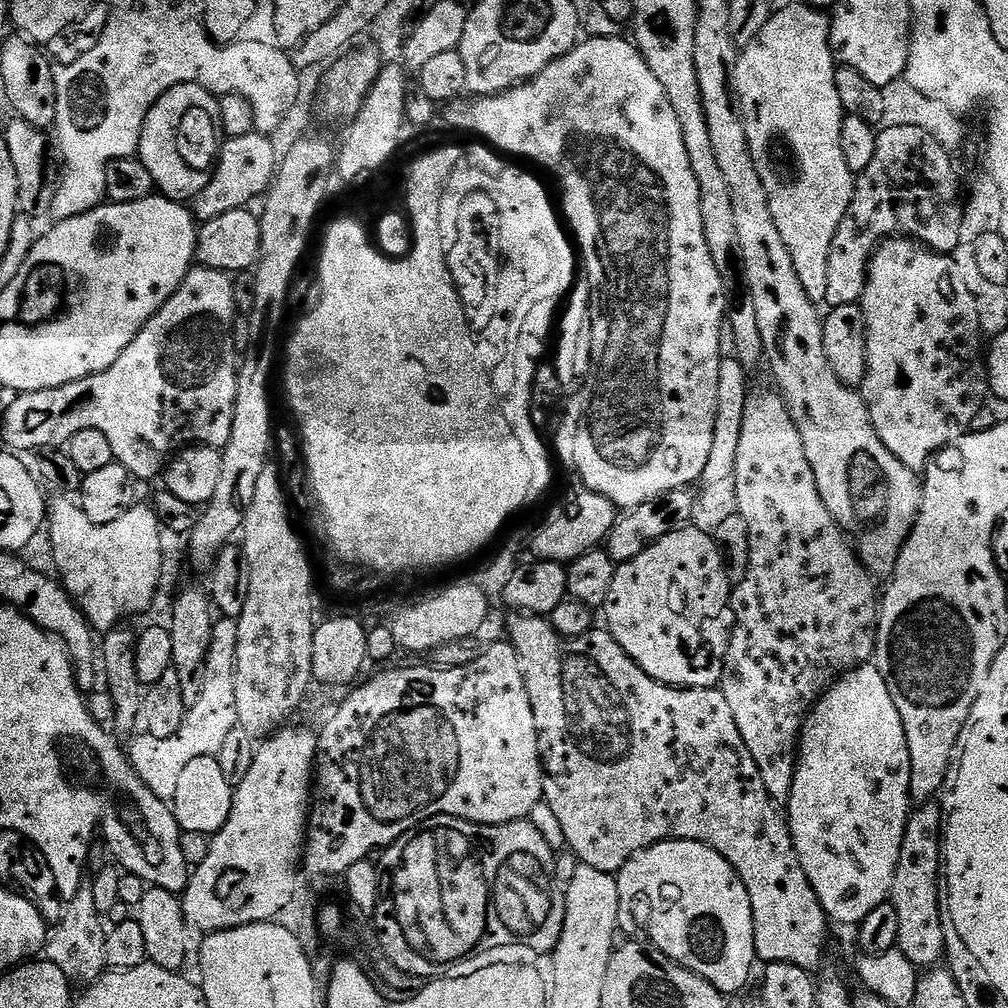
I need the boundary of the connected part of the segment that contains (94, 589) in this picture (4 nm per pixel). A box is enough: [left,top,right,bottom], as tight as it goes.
[46,498,165,634]

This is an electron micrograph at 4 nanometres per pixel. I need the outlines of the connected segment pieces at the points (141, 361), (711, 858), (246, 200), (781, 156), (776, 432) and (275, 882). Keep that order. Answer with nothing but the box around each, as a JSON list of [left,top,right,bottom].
[[4,266,238,482],[616,840,758,994],[190,130,278,221],[734,2,856,306],[722,387,878,802],[182,726,318,934]]

